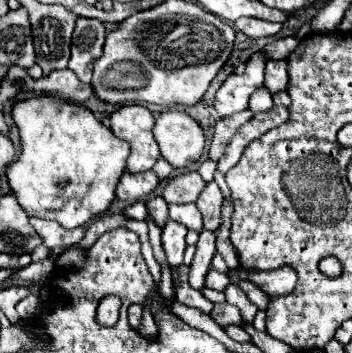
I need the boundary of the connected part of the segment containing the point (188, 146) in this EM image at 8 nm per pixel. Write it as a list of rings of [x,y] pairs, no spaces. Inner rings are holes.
[[[181,110],[161,112],[155,122],[155,140],[161,156],[173,168],[183,168],[197,162],[205,148],[201,126]]]

